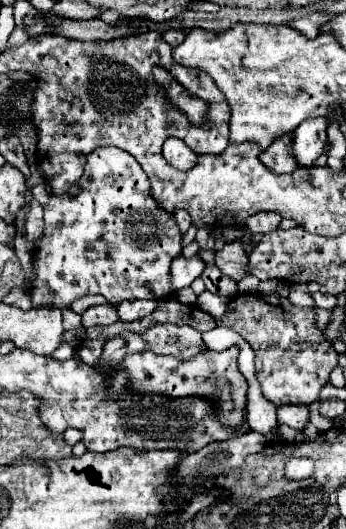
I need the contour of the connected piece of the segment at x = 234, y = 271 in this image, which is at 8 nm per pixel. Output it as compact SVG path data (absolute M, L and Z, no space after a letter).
M234 240L230 244L224 244L224 248L216 252L214 262L226 276L240 282L242 278L250 274L247 255L242 240Z

